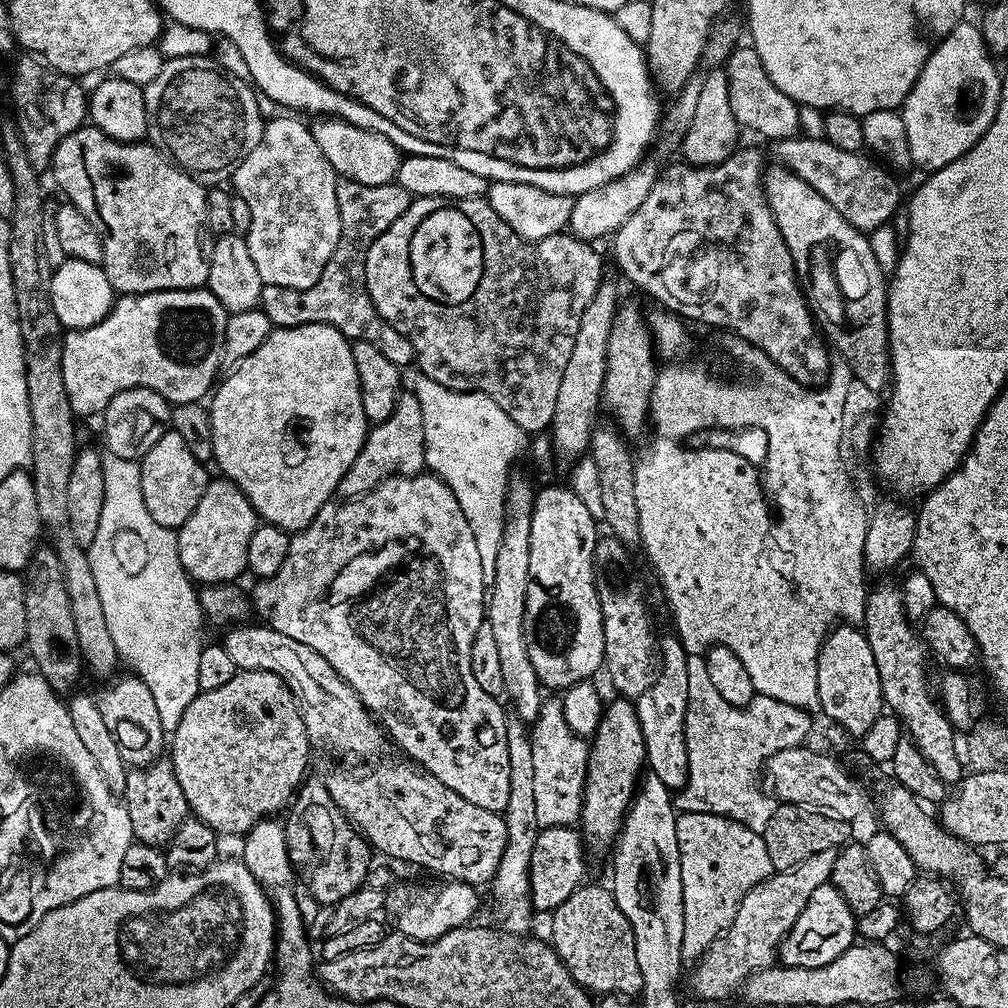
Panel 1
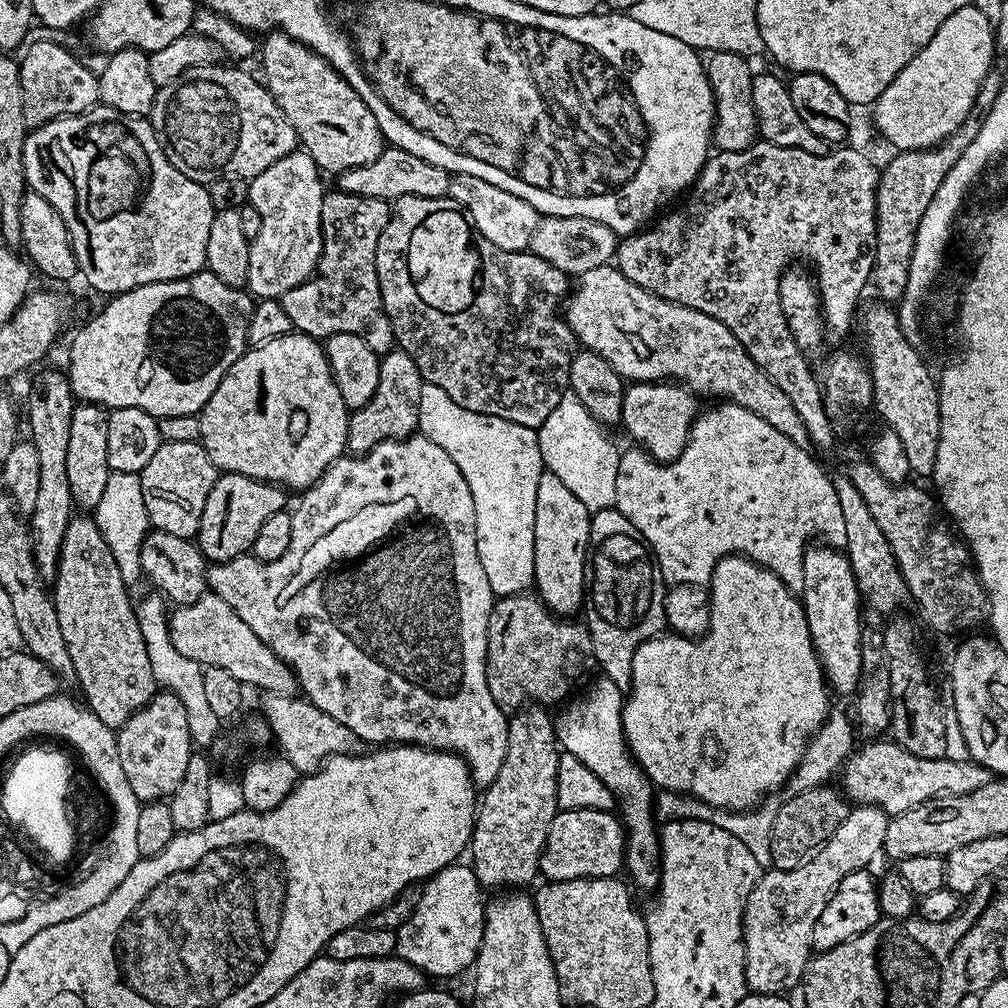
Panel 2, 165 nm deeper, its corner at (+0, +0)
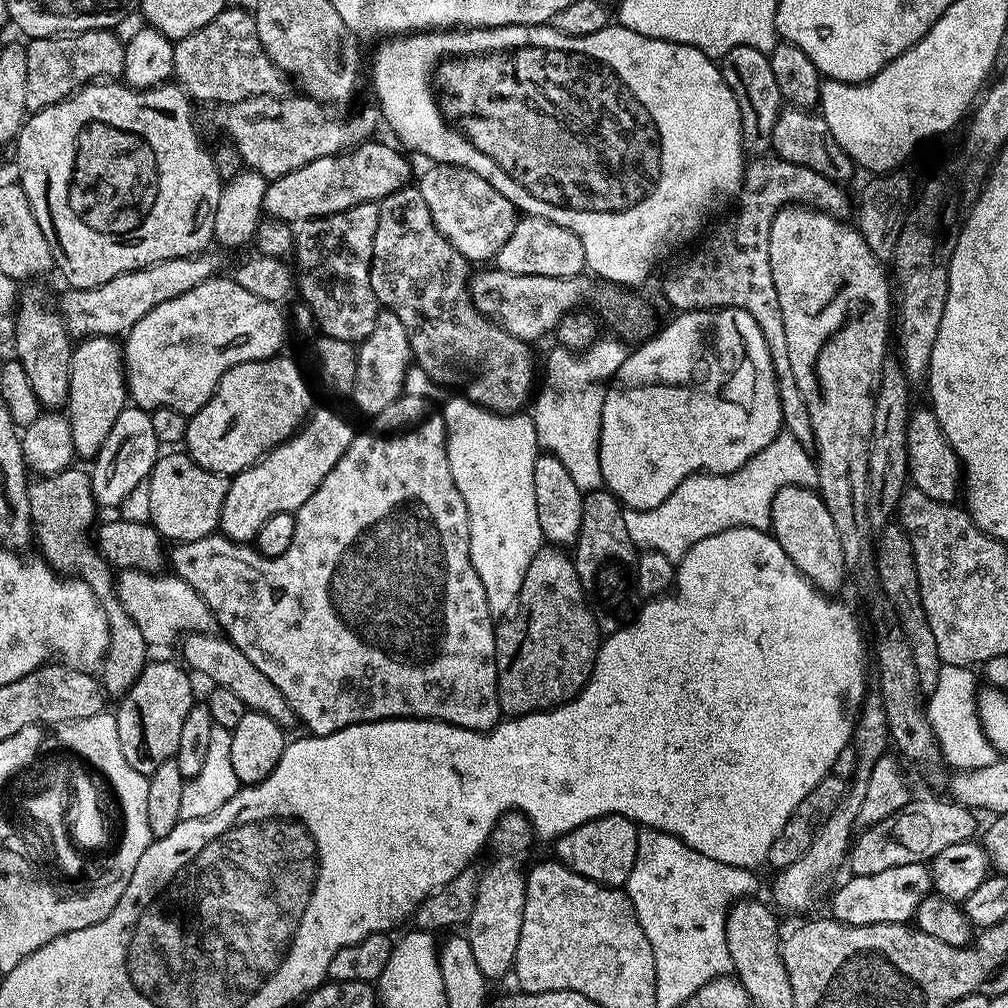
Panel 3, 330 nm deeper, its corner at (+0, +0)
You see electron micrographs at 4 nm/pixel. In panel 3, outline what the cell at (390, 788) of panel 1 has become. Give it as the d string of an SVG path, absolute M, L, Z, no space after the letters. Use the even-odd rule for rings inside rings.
M215 631L189 632L183 637L183 644L183 663L193 673L201 672L206 679L213 680L211 683L215 687L230 690L236 697L242 698L245 709L266 714L281 726L293 723L294 713L282 690L278 690L278 686L274 686L274 682L270 682L270 678L266 678L266 674L262 674L262 670L258 670L258 666L254 666L254 662L250 662L250 658L246 658L246 654L242 654L242 650L238 650L227 636Z

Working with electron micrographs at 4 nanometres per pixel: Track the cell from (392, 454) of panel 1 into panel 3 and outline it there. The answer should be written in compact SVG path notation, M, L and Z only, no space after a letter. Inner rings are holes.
M381 310L374 322L374 330L356 348L356 377L350 399L367 418L374 418L386 410L398 397L405 395L404 383L408 369L413 367L412 347L406 334L406 326L398 319L398 314Z

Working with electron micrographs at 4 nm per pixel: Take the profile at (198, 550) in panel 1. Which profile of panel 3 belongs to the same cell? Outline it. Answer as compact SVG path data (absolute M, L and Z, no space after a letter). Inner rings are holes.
M313 407L309 411L308 419L300 425L300 431L292 436L286 442L282 442L278 447L271 448L267 454L260 457L256 463L251 464L249 468L243 468L231 477L226 494L226 502L222 502L222 514L220 515L219 531L227 536L229 540L237 542L255 541L258 530L262 530L262 525L274 518L274 514L291 512L295 514L299 508L322 486L322 478L334 470L338 458L346 454L354 435L352 424L340 412L335 412L332 408Z

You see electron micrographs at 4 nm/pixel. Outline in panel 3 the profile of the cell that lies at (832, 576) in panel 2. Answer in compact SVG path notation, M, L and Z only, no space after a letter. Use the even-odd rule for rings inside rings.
M785 486L774 494L772 503L771 535L786 550L786 554L798 566L800 573L825 594L836 594L836 591L846 581L846 569L842 558L842 542L838 542L838 529L834 526L834 518L830 518L830 510L826 510L824 500L816 488L803 488L802 486Z

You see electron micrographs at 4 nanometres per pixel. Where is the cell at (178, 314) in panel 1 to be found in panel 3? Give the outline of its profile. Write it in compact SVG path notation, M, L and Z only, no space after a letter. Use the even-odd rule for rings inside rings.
M217 274L212 279L170 298L127 332L122 340L124 374L128 381L128 395L135 407L151 410L173 408L185 414L197 412L212 397L217 382L228 368L251 360L268 360L286 344L284 312L279 303L266 301L244 289L235 278Z

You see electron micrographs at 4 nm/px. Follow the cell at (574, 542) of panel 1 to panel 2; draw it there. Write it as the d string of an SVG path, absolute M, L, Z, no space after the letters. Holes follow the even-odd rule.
M546 470L538 478L538 498L534 502L534 592L557 617L572 618L581 611L591 521L588 508L574 498L558 474Z

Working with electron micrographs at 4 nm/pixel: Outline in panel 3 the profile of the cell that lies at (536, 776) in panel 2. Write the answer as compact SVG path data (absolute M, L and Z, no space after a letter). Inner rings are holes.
M506 812L494 826L490 837L492 861L479 873L476 881L476 901L466 925L466 935L474 958L478 961L478 970L482 970L484 979L489 982L500 980L513 971L518 954L518 938L522 934L522 914L526 906L526 863L524 859L532 848L534 833L532 824L521 812Z

